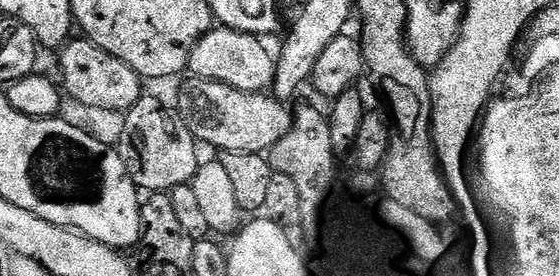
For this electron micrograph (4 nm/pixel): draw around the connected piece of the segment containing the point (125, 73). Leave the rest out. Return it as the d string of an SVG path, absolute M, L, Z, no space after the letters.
M85 38L71 39L69 43L61 49L62 55L62 80L61 87L65 95L70 96L78 104L83 104L86 108L99 108L102 112L119 112L125 114L130 111L136 102L144 95L143 77L132 70L120 58L108 54L100 46L96 46Z

